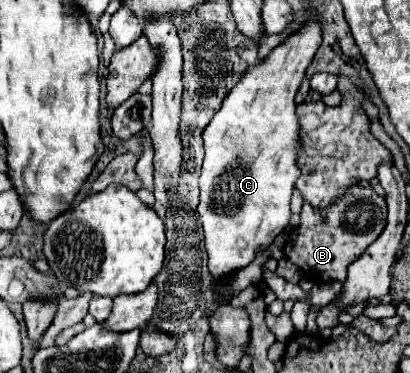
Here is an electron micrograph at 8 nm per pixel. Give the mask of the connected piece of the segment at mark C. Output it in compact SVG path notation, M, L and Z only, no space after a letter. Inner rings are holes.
M312 20L300 32L292 34L284 44L274 48L264 62L248 68L248 72L230 90L222 108L216 112L202 134L206 156L200 176L198 218L204 230L208 270L214 284L230 280L236 270L248 266L254 256L264 252L264 248L274 242L274 238L286 228L290 220L290 196L294 190L294 182L300 176L300 170L296 166L296 138L300 134L300 126L296 118L294 96L306 76L306 68L312 62L316 48L320 46L320 40L320 24Z

